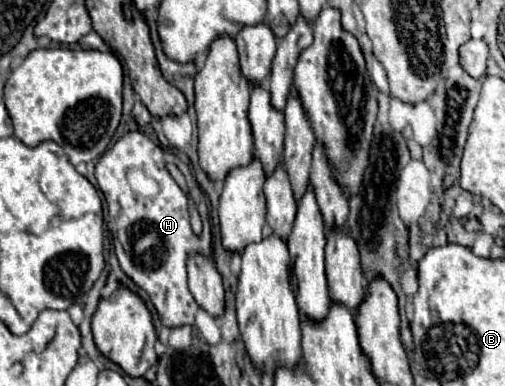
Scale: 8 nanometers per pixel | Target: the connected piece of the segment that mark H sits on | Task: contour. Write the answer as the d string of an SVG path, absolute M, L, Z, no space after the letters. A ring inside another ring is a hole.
M131 131L123 135L109 151L101 155L95 165L97 185L103 191L109 207L109 217L115 223L115 253L121 269L149 293L163 325L179 327L193 325L199 305L187 287L185 261L189 253L201 251L211 253L211 233L209 233L209 209L205 195L199 189L191 169L179 161L173 153L163 151L147 135ZM167 163L175 163L187 179L191 197L195 199L201 219L203 233L197 237L189 225L187 197L173 181L167 171ZM133 183L145 183L143 187L133 187Z

